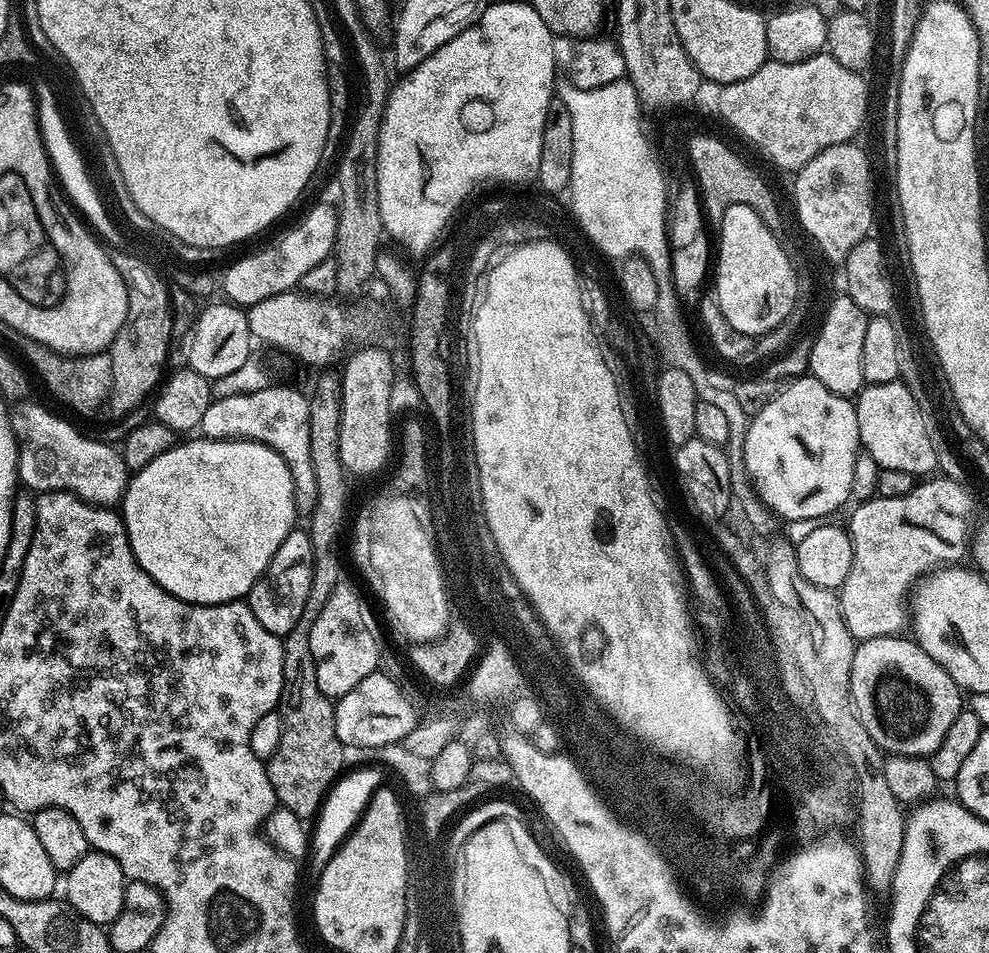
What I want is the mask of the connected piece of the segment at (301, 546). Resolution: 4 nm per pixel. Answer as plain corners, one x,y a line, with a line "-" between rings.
294,530
286,534
282,546
268,563
268,569
258,578
258,582
248,591
246,603
248,609
270,630
270,634
284,637
302,618
302,606
306,606
306,594
310,594
312,581
312,548
307,531

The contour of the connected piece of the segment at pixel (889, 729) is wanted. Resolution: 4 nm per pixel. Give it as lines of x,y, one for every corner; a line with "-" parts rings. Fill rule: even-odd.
900,634
879,636
856,644
853,672
850,674
852,698
862,726
885,753
928,758
938,750
938,746
942,746
942,740
946,738
950,726
954,726
954,718
958,718
962,711
962,690
954,682
954,678
950,678
946,670
938,666
938,662
934,662
934,658
926,654
926,650
920,648
915,639
903,640
904,638

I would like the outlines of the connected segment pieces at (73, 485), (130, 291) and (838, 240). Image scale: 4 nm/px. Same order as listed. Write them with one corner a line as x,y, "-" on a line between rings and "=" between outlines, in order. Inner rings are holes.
20,402
11,409
10,419
12,432
16,436
18,449
18,480
25,489
33,493
42,492
72,492
81,500
97,506
112,506
123,497
125,488
128,487
130,469
124,465
124,457
108,444
100,440
91,440
83,436
74,425
60,416
55,416
48,408
40,404
=
116,256
112,264
117,263
120,263
118,274
122,274
124,279
128,313
108,352
112,363
112,394
106,404
109,409
112,407
114,415
124,416
134,411
148,395
149,399
165,375
164,363
168,360
168,347
172,344
172,304
168,301
171,300
170,294
160,287
148,268
140,268
136,260
124,260
124,256
=
854,142
835,144
822,150
804,168
795,173
796,176
796,216
800,219
800,228
804,232
810,230
819,236
819,243
830,257
841,257
856,243
861,232
874,228
872,221
872,169
861,155
859,146

